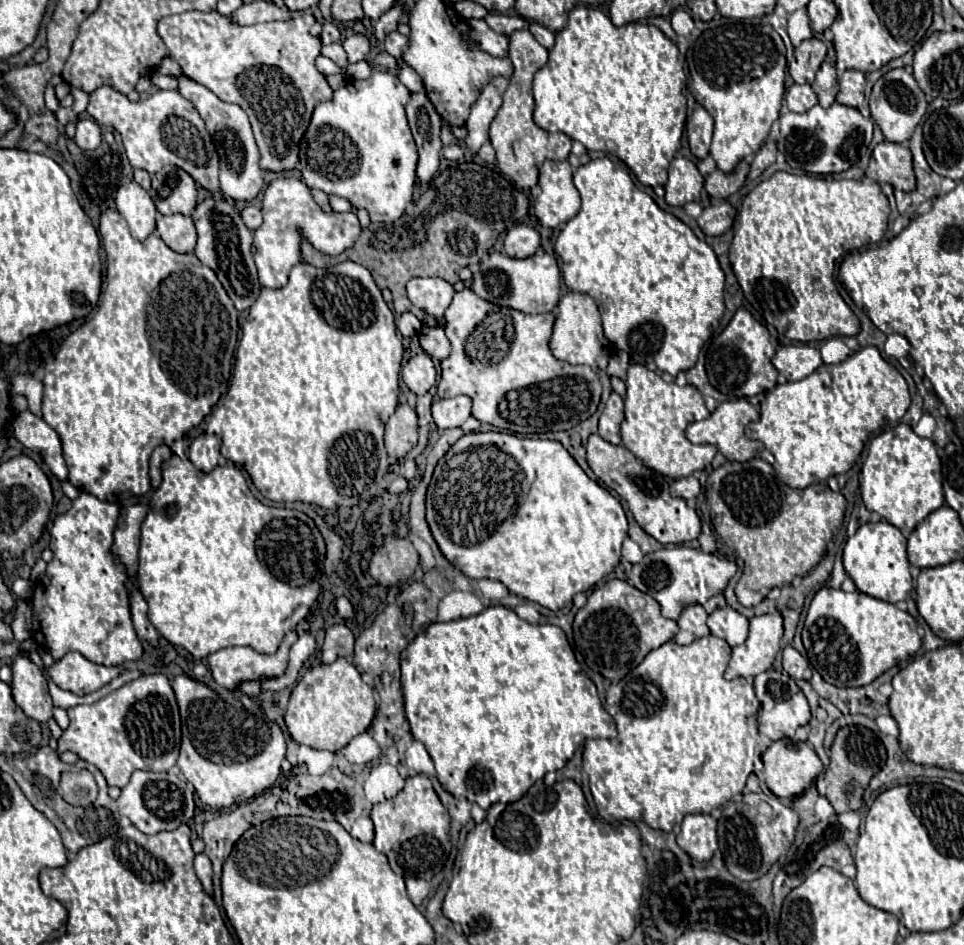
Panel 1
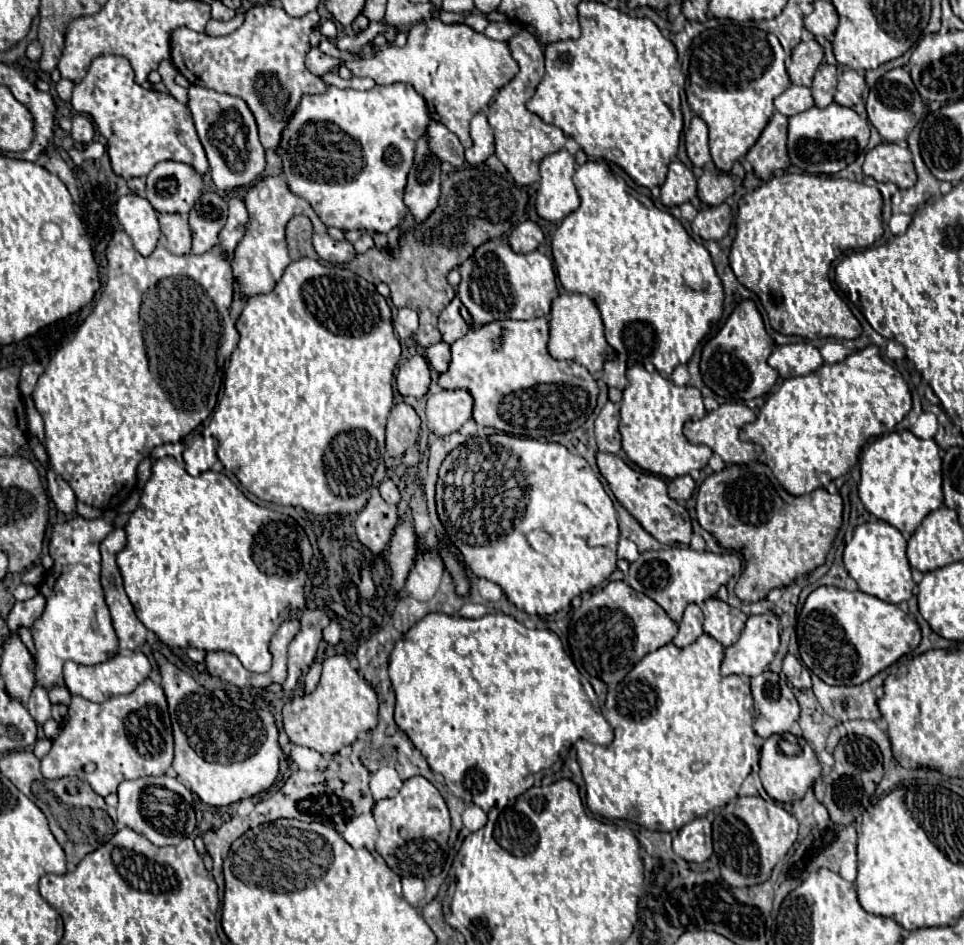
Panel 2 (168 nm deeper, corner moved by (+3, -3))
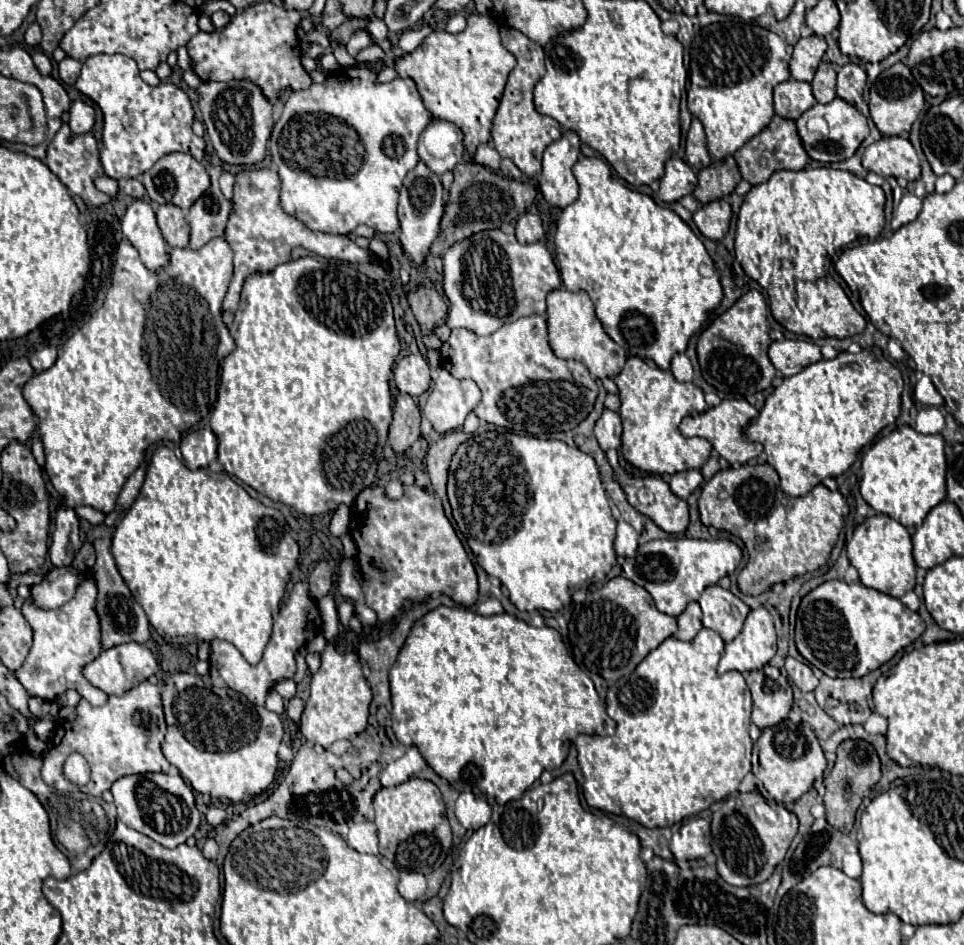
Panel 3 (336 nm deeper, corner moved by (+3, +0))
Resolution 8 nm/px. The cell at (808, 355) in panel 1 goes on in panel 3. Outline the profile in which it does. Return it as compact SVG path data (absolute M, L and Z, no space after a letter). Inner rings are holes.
M779 340L779 342L771 342L769 358L783 376L793 376L803 368L807 368L809 364L819 362L823 356L821 356L821 348L813 342Z

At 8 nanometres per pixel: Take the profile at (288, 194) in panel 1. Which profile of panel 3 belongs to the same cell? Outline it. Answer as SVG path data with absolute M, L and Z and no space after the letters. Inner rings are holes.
M259 168L259 170L243 170L235 176L235 190L231 198L231 214L227 220L225 228L225 240L233 250L233 280L229 284L227 296L223 300L223 310L225 312L235 312L239 304L239 292L247 276L255 272L271 272L275 266L289 262L291 260L291 250L295 246L303 246L309 252L315 252L317 256L323 258L337 258L353 264L363 264L371 262L371 254L363 248L359 248L353 240L347 236L335 236L335 234L325 234L325 232L313 232L309 230L303 222L295 220L293 216L287 216L281 206L279 206L279 176L277 172L269 168Z

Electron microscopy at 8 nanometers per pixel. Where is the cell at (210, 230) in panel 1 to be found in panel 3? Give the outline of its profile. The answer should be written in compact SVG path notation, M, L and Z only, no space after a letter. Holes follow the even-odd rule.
M213 178L211 188L191 206L187 214L187 222L191 226L189 248L199 250L209 240L223 236L229 212L231 212L231 202L223 196L217 180Z

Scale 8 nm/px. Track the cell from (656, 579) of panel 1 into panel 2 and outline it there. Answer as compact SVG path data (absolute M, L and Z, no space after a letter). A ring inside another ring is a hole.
M687 545L661 549L661 551L645 551L639 555L635 563L631 563L629 573L623 581L627 581L635 591L643 591L647 597L651 597L655 603L659 603L665 613L679 623L683 617L683 611L689 603L703 605L707 599L711 599L721 585L725 585L737 571L741 569L741 563L734 553L697 553Z

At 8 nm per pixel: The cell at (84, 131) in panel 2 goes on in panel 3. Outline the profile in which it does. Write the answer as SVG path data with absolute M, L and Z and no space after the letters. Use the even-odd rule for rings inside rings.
M75 100L71 104L71 120L69 120L69 126L75 134L83 134L83 132L89 132L93 128L93 122L95 122L95 110L91 104L83 102L83 100Z

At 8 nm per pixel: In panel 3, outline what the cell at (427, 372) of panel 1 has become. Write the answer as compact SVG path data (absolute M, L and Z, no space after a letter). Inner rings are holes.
M411 354L401 358L393 368L393 376L399 392L405 392L409 396L421 396L431 384L429 364L423 354Z

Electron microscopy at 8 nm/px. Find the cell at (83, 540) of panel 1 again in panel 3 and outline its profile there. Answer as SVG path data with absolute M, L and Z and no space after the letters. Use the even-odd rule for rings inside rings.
M87 578L77 588L75 596L61 608L43 610L43 608L37 608L29 600L23 602L21 610L33 628L33 646L23 666L15 670L15 676L25 686L29 696L37 696L37 698L51 702L65 690L74 689L95 706L103 706L107 702L107 694L93 687L83 677L83 668L101 654L99 618L95 612L95 598L97 598L95 580Z

